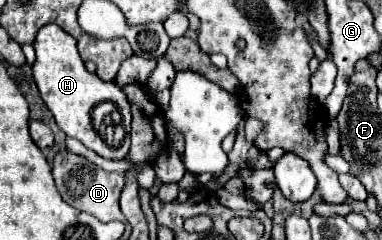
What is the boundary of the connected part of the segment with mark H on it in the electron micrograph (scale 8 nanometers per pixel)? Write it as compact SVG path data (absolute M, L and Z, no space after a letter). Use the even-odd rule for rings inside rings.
M47 24L37 32L35 38L35 52L37 52L37 60L33 64L33 78L37 82L37 88L41 92L41 98L45 100L47 108L53 112L55 122L59 124L59 128L67 134L77 138L79 142L83 142L87 148L95 150L99 156L107 158L107 160L123 160L129 152L129 130L131 130L131 106L125 98L125 92L121 90L121 86L117 86L115 82L103 82L97 74L87 72L79 52L77 52L77 44L75 38L69 36L65 30L61 30L57 24ZM101 102L113 102L119 112L121 112L122 122L127 136L123 139L122 146L119 148L109 148L103 138L93 130L91 124L91 110L101 104Z

